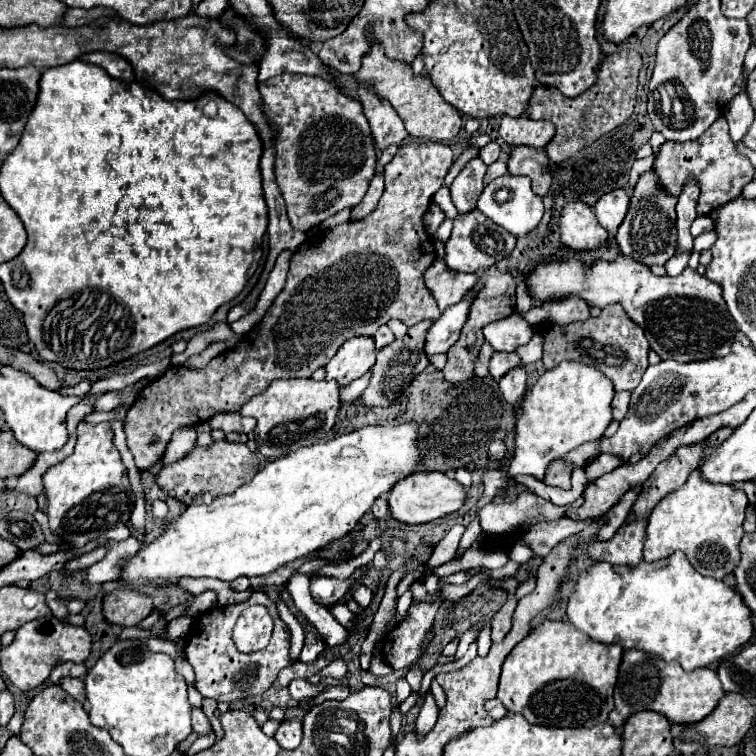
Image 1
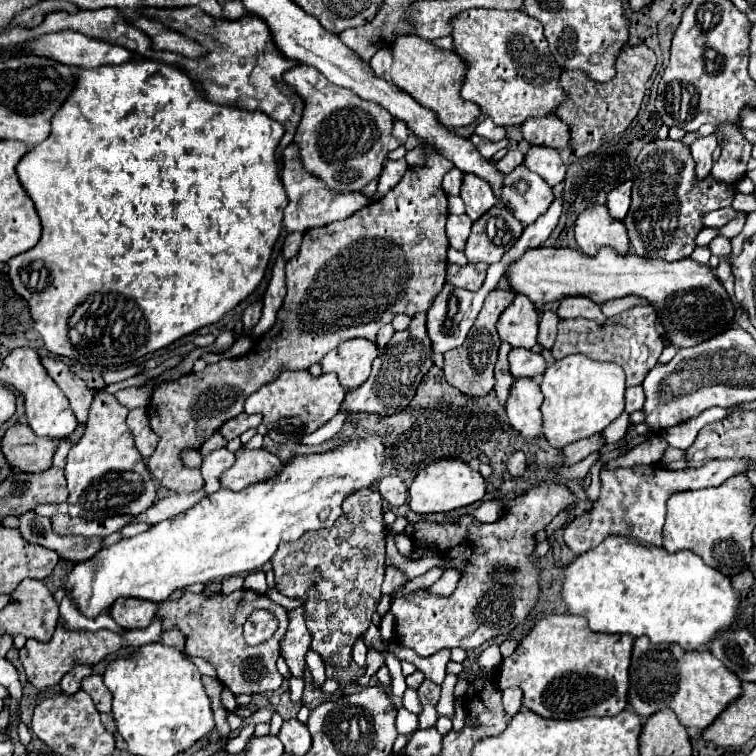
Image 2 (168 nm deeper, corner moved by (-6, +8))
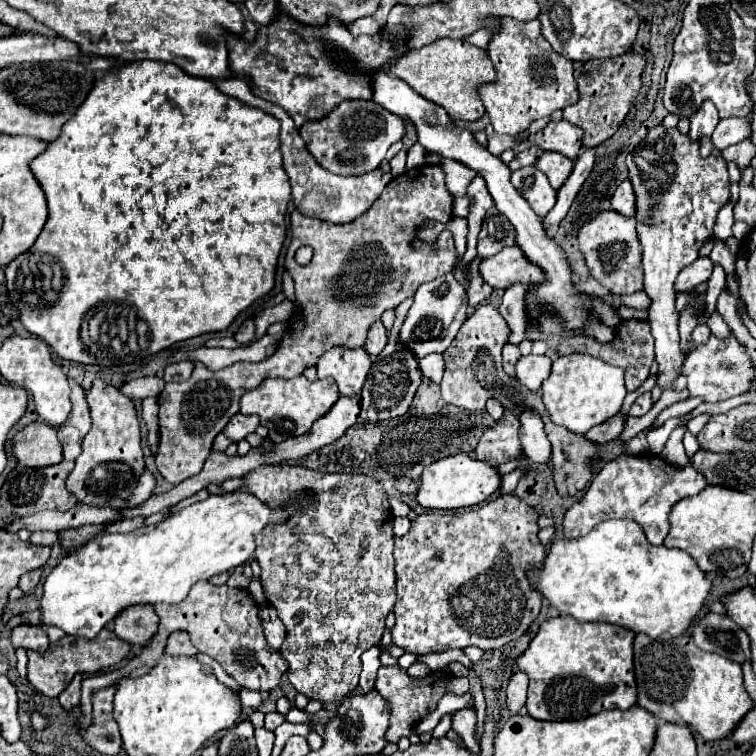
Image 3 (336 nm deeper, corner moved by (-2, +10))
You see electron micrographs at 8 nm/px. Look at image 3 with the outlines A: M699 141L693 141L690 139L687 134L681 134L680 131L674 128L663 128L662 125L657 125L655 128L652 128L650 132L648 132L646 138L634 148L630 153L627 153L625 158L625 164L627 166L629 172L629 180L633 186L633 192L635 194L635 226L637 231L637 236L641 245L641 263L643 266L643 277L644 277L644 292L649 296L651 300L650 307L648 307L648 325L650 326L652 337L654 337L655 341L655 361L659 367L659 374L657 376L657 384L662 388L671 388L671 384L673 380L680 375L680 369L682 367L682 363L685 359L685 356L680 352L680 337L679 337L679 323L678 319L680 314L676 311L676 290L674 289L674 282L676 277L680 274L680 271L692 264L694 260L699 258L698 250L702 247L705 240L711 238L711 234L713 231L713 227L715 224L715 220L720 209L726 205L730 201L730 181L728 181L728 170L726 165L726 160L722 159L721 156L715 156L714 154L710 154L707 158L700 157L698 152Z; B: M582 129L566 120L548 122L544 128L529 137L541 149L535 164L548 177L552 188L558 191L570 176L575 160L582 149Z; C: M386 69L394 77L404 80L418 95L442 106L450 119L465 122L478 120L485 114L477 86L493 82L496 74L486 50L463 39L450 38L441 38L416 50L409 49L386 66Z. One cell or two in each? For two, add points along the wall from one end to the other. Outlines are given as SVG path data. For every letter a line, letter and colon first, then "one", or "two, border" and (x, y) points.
A: one
B: two, border (541, 151), (558, 151), (574, 161)
C: one

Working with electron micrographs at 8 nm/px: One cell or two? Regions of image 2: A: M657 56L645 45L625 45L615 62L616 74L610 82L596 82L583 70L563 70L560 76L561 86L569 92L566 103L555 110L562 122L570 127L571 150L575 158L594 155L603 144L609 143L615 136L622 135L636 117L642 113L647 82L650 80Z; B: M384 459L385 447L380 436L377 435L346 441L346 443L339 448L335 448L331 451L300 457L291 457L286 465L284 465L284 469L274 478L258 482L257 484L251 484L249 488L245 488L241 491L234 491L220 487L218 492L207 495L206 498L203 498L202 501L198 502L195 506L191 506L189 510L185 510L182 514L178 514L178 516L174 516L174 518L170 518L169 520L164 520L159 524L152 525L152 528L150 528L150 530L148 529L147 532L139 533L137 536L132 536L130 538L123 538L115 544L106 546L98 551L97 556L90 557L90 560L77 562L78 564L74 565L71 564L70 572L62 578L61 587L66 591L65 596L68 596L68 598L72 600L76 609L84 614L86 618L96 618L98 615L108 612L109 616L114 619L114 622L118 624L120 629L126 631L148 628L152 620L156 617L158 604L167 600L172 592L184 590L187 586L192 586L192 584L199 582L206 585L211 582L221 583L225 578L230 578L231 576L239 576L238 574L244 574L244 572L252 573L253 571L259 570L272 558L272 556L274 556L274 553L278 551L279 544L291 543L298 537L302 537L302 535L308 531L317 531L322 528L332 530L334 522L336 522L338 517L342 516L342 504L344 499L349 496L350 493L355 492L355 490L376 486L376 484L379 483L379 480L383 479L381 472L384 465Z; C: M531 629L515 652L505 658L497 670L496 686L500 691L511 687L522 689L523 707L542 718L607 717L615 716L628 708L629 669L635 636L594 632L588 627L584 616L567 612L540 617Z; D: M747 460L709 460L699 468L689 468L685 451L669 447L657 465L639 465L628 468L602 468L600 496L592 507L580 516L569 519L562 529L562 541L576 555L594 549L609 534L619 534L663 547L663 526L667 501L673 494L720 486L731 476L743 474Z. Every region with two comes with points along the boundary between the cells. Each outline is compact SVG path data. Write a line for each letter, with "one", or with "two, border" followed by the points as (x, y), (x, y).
A: one
B: two, border (158, 603), (147, 599), (120, 598), (108, 611)
C: one
D: two, border (657, 465), (669, 469), (688, 468)

